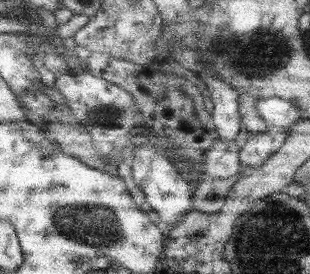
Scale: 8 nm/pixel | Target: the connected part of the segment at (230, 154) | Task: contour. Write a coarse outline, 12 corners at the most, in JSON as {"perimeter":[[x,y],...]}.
{"perimeter":[[216,139],[204,160],[205,175],[228,179],[239,175],[236,143]]}

